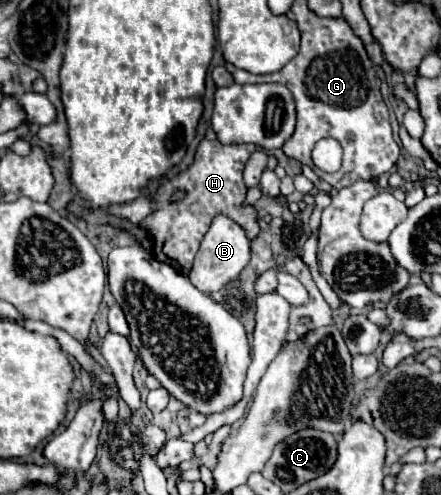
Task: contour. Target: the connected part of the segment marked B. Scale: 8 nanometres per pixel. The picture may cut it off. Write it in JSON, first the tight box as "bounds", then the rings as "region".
{"bounds":[187,214,249,294],"region":[[[219,214],[213,218],[211,228],[201,242],[193,268],[189,270],[187,276],[201,292],[211,294],[211,292],[217,292],[221,286],[225,286],[229,280],[237,278],[237,274],[247,266],[247,262],[249,262],[249,238],[245,230],[229,216]]]}

